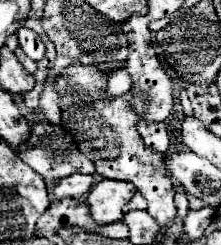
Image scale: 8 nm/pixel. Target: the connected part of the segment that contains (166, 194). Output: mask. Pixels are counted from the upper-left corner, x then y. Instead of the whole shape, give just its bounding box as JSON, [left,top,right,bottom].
[55,62,177,226]

